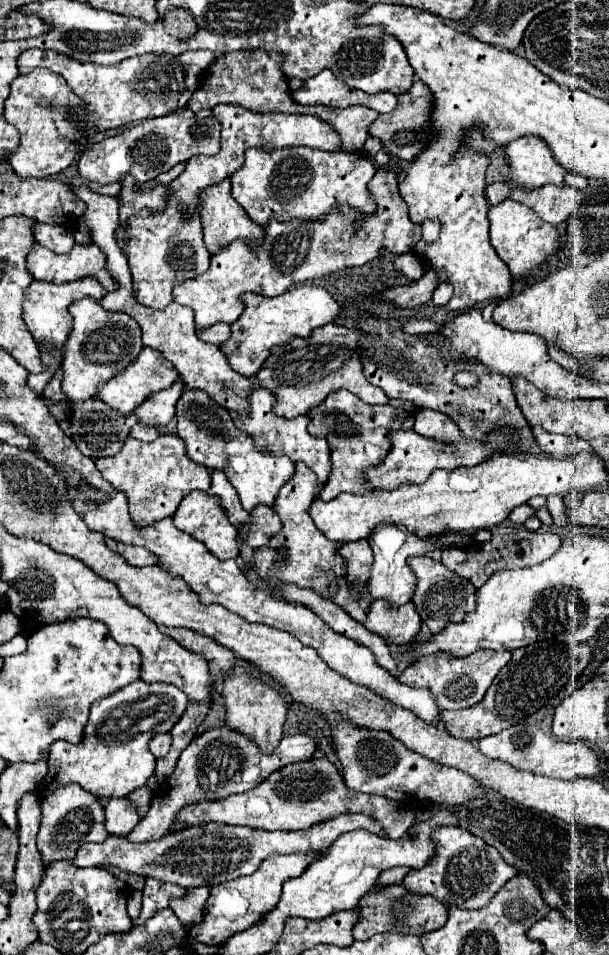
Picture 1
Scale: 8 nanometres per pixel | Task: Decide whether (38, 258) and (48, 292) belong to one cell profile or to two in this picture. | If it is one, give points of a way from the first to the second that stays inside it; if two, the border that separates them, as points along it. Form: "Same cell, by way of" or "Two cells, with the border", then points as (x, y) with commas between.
Two cells, with the border (34, 280), (41, 280), (44, 282), (62, 285), (63, 283), (70, 283), (71, 281), (85, 279), (85, 277), (92, 277), (103, 286), (105, 293)

